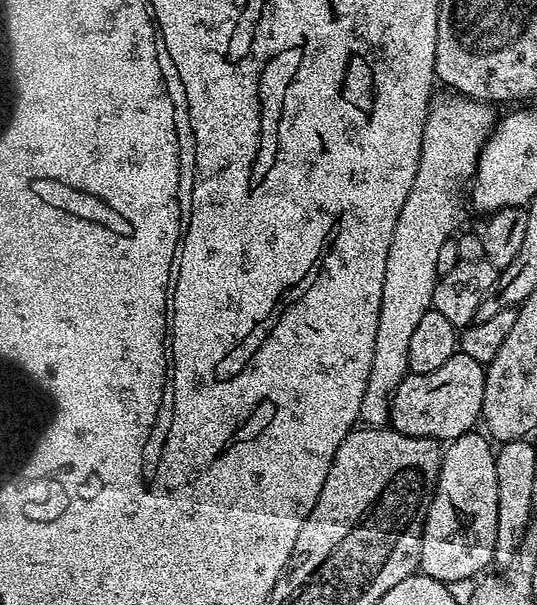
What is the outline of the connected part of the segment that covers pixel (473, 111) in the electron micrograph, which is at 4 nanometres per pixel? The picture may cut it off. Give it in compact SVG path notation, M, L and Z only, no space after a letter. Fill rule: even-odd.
M448 93L445 99L437 98L428 108L426 125L422 133L422 153L418 161L418 173L414 177L414 185L410 185L410 197L406 197L406 205L402 205L402 213L398 213L398 225L394 225L394 237L390 241L390 253L386 257L386 281L382 281L382 309L378 313L378 337L374 337L374 365L370 365L370 381L366 381L366 393L362 397L362 409L359 422L370 427L389 426L390 405L396 387L409 374L408 350L410 337L417 327L418 321L433 310L432 298L436 288L436 266L438 253L445 241L453 238L456 226L460 223L460 214L466 207L466 184L476 173L476 162L480 149L492 133L498 122L493 108L479 99L469 99L463 95Z

